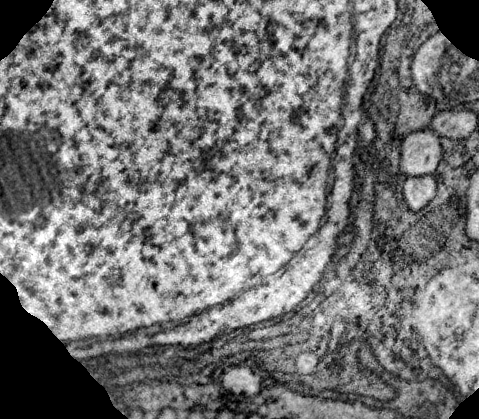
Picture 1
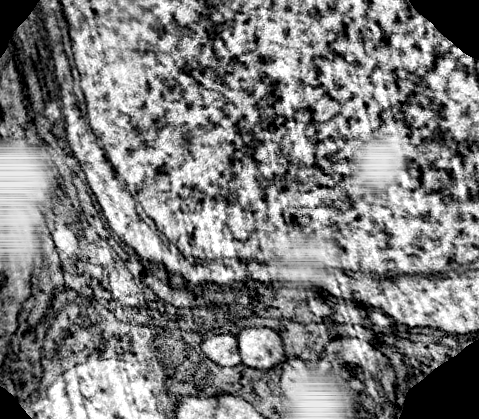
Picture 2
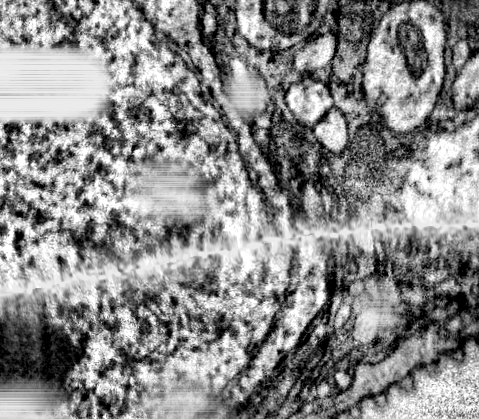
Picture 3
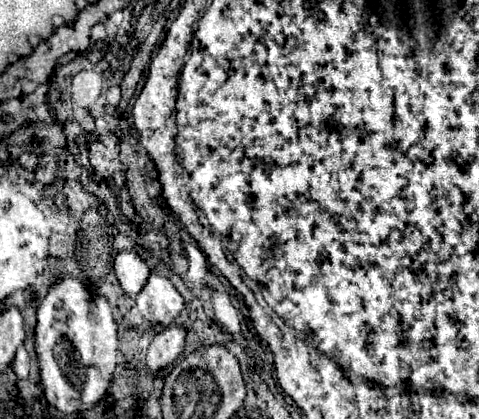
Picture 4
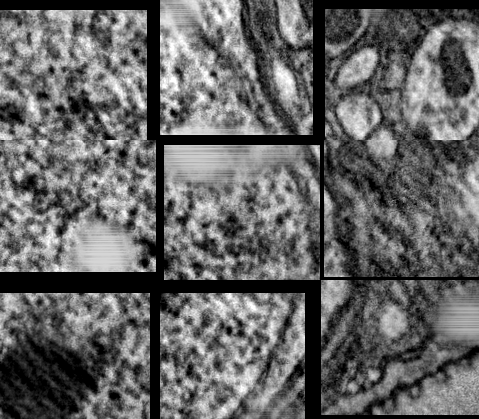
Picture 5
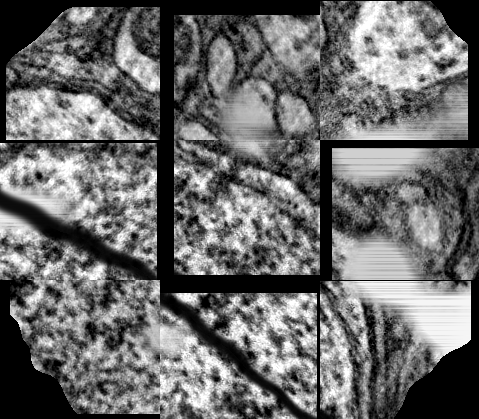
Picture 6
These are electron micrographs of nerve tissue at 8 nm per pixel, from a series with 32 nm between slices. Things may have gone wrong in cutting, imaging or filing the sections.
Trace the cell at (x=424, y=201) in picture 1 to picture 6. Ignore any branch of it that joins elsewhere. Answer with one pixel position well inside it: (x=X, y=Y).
(x=293, y=115)

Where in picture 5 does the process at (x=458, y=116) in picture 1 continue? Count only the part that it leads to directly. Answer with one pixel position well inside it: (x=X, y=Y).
(x=360, y=68)

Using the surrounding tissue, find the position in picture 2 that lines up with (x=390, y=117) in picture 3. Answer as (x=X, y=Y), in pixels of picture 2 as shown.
(x=197, y=398)

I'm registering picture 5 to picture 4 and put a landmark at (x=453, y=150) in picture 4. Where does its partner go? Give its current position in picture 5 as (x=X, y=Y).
(x=37, y=200)

